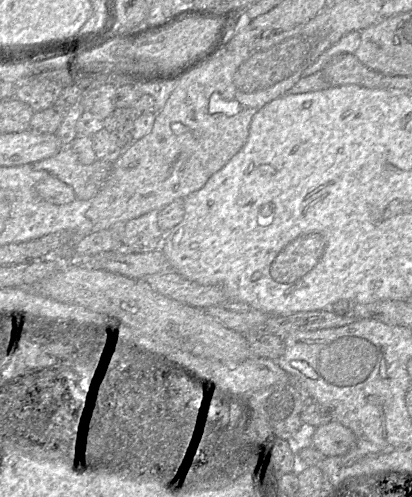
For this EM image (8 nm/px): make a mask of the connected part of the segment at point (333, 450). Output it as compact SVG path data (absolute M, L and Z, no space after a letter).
M337 421L315 428L312 434L312 447L326 457L344 455L355 443L353 431Z

